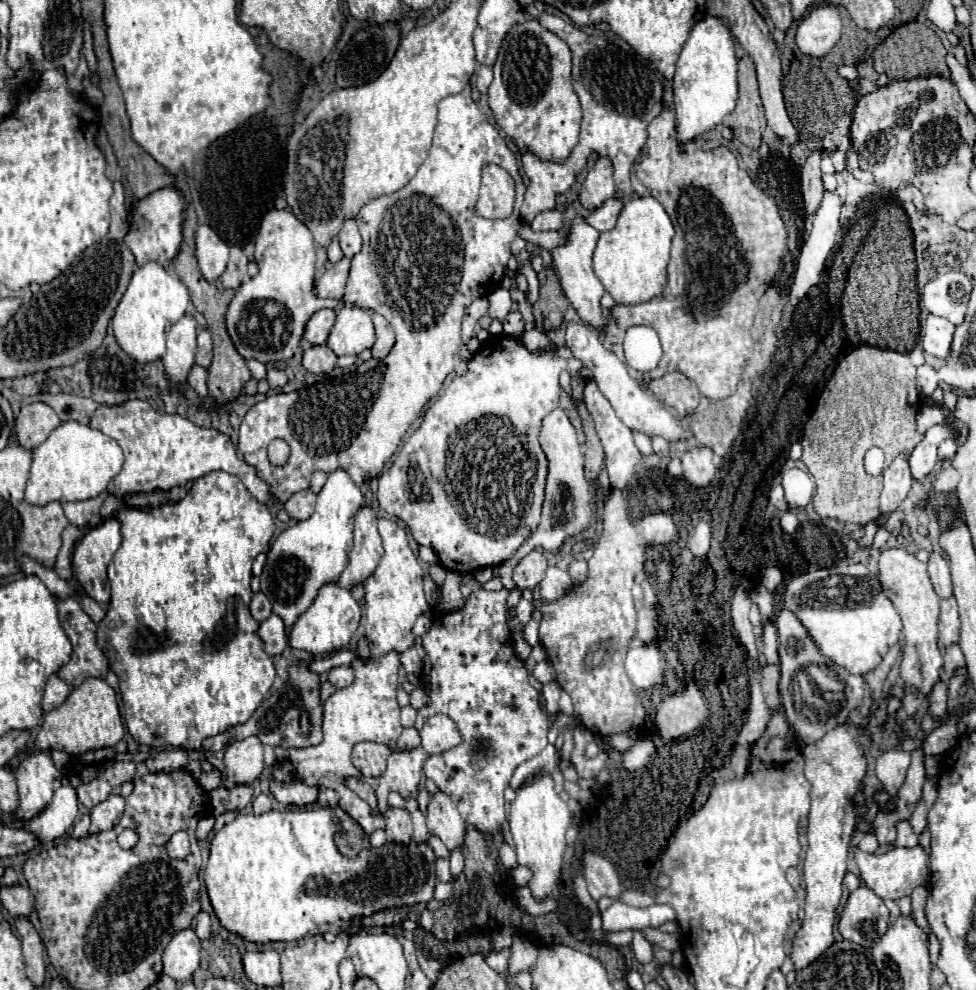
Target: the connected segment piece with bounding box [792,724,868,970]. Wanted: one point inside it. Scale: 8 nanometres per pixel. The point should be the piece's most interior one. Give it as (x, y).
(835, 765)

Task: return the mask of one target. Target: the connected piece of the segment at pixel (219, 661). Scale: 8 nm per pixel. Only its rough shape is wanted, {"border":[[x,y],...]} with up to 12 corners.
{"border":[[238,476],[122,508],[96,642],[130,736],[200,750],[276,670]]}

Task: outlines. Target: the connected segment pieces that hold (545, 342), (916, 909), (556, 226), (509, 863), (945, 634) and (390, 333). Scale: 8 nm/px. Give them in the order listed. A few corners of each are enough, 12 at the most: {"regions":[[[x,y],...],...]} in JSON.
{"regions":[[[540,330],[524,332],[522,344],[532,350],[556,350]],[[918,886],[912,900],[914,922],[928,936],[930,929],[924,906],[928,888]],[[560,210],[540,212],[532,222],[532,230],[560,230]],[[502,842],[500,860],[510,870],[516,866],[516,852]],[[954,596],[942,600],[940,648],[958,642],[960,618]],[[374,314],[376,344],[372,356],[384,358],[394,346],[394,330]]]}

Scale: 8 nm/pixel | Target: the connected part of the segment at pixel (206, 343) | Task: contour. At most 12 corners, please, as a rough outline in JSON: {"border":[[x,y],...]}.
{"border":[[198,330],[196,364],[208,368],[212,362],[212,336]]}

